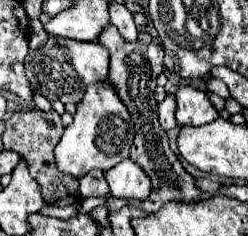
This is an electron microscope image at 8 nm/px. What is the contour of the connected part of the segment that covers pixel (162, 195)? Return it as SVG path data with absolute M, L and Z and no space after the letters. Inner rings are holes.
M109 26L101 32L99 44L103 44L111 54L109 78L107 82L115 88L121 102L127 106L133 124L135 124L135 140L131 146L131 160L143 168L143 172L151 178L153 192L145 202L131 202L137 208L147 212L157 212L167 202L181 202L181 204L197 204L209 194L195 184L195 178L181 166L175 152L169 148L167 132L161 130L157 124L157 100L153 98L155 92L155 78L165 70L163 66L163 48L161 44L141 44L141 42L125 42L115 26Z

